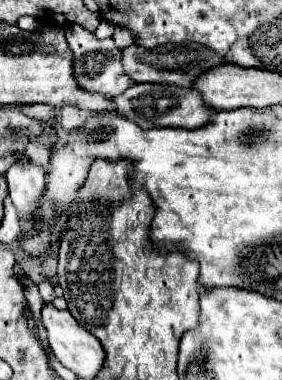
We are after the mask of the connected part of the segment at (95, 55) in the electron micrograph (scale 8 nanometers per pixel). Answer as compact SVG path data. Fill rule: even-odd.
M67 24L65 26L67 44L73 52L73 76L77 84L87 92L99 92L103 96L119 96L125 92L131 84L135 84L129 76L123 74L121 68L121 50L113 44L113 38L97 40L89 30L81 28L79 24Z

